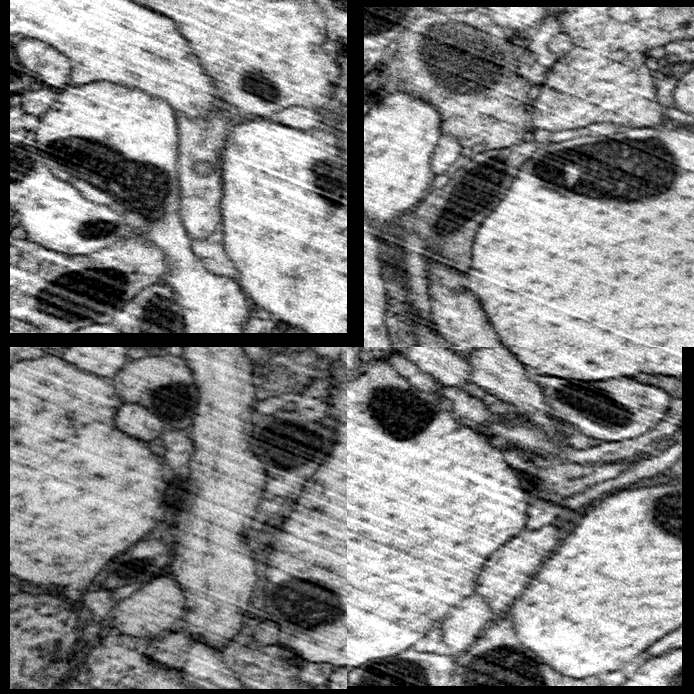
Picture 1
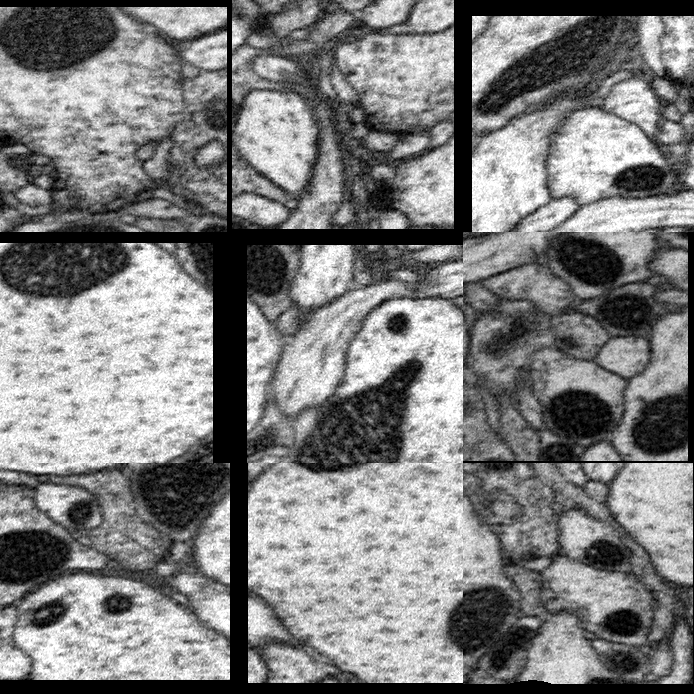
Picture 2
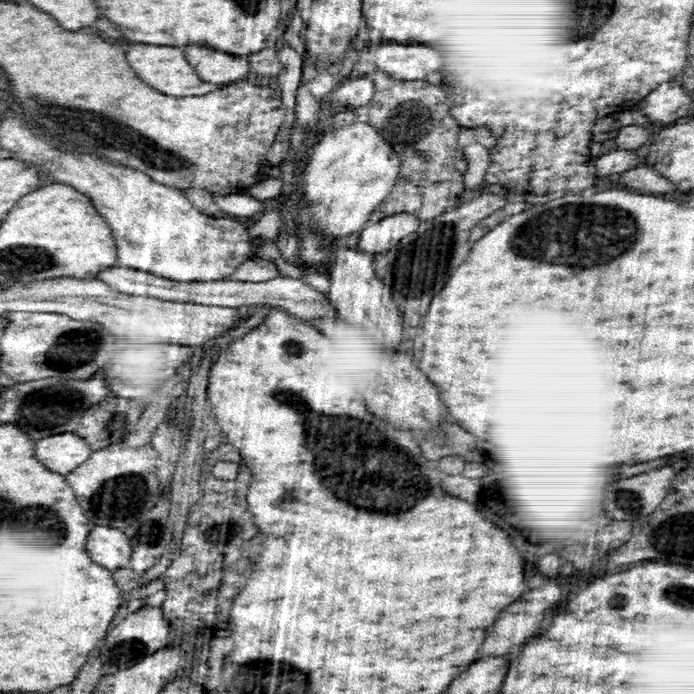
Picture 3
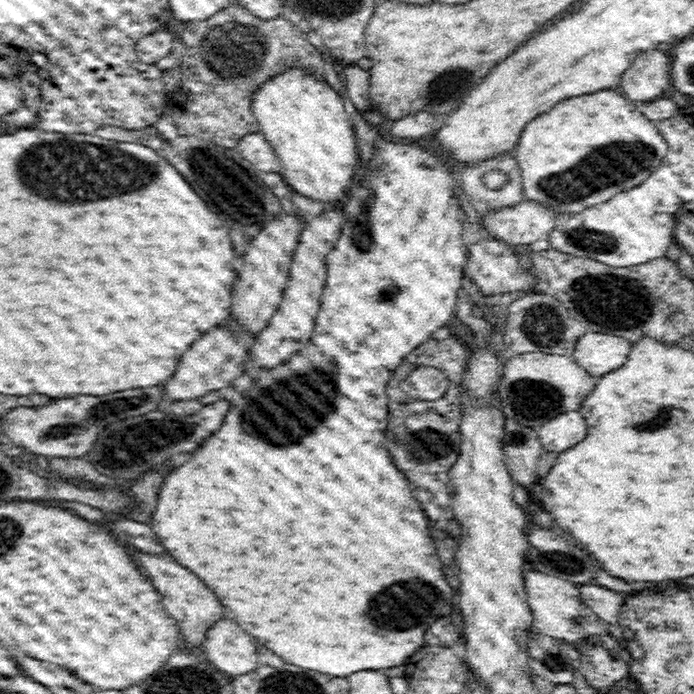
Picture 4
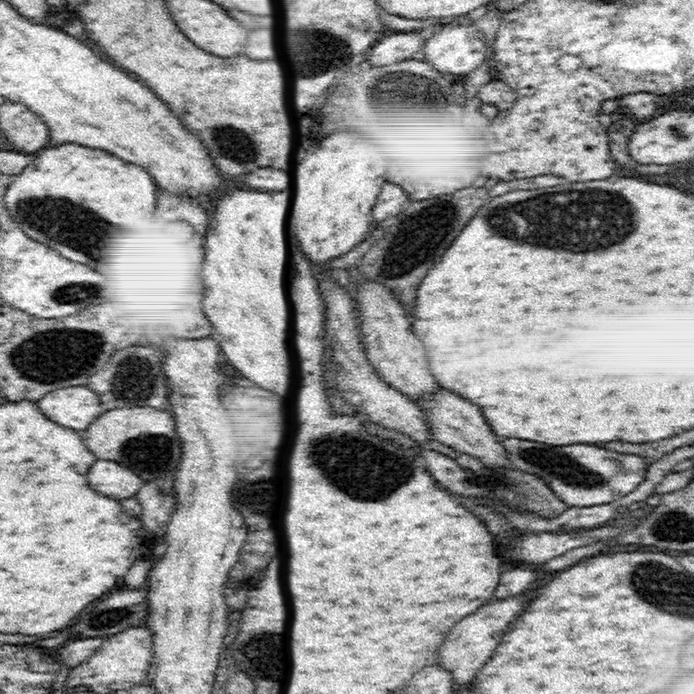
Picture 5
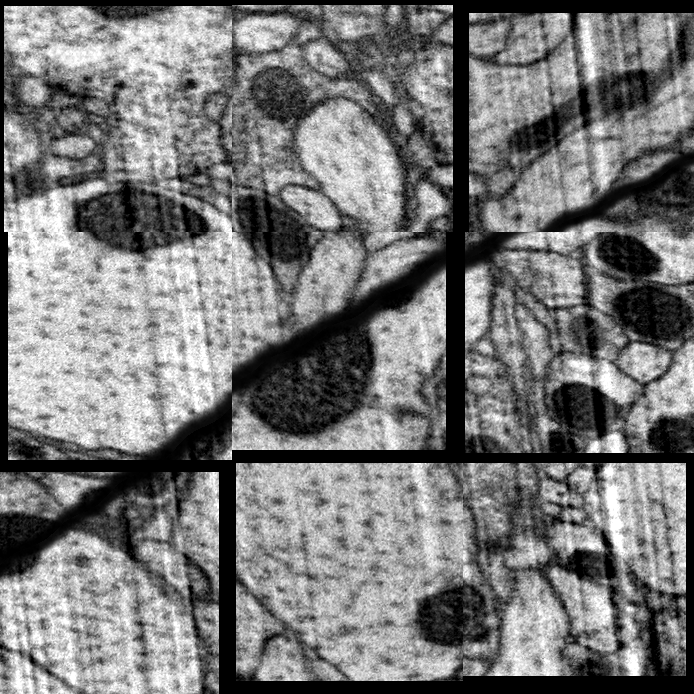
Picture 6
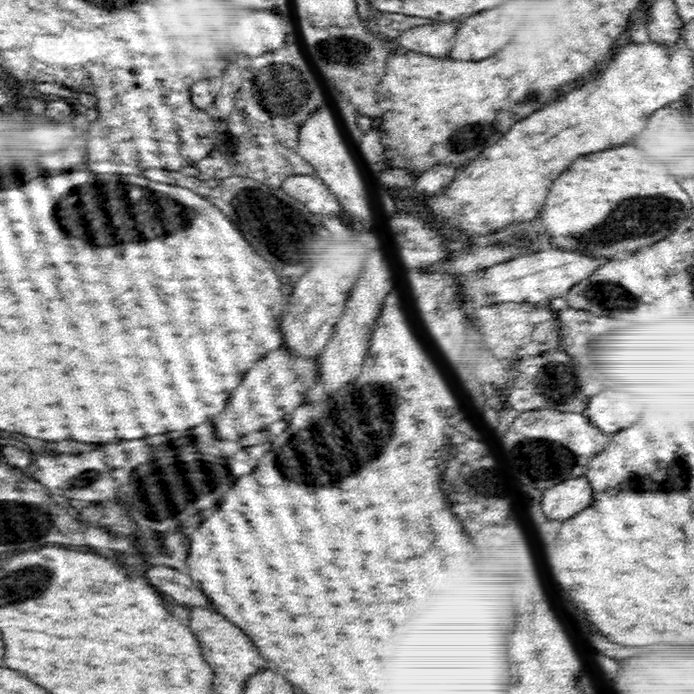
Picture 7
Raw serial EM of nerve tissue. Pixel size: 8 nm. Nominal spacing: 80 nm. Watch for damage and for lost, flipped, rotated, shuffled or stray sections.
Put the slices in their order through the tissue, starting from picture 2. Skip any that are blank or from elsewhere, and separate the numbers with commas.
2, 3, 6, 7, 4, 5, 1

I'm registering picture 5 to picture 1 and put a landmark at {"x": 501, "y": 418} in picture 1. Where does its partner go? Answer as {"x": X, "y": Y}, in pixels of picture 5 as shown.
{"x": 474, "y": 482}

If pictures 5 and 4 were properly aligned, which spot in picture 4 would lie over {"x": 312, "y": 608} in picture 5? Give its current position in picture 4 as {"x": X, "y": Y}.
{"x": 336, "y": 556}

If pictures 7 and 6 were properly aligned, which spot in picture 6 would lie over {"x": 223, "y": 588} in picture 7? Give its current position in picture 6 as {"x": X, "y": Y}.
{"x": 214, "y": 566}

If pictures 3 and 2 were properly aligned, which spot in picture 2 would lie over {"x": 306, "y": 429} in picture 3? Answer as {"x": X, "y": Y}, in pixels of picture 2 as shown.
{"x": 403, "y": 401}

